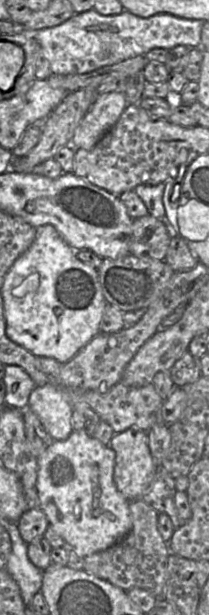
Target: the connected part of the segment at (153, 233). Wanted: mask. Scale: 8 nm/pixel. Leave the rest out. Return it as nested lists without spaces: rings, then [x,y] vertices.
[[[150,215],[133,219],[130,254],[165,261],[171,236],[163,219]]]

